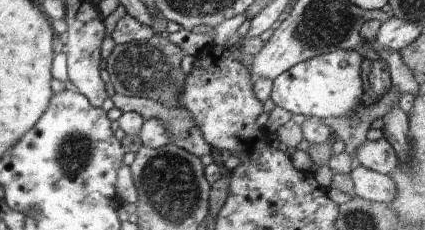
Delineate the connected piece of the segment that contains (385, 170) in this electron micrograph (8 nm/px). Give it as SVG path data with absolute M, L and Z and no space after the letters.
M383 136L376 141L365 141L355 154L361 166L388 176L400 163L396 151Z

